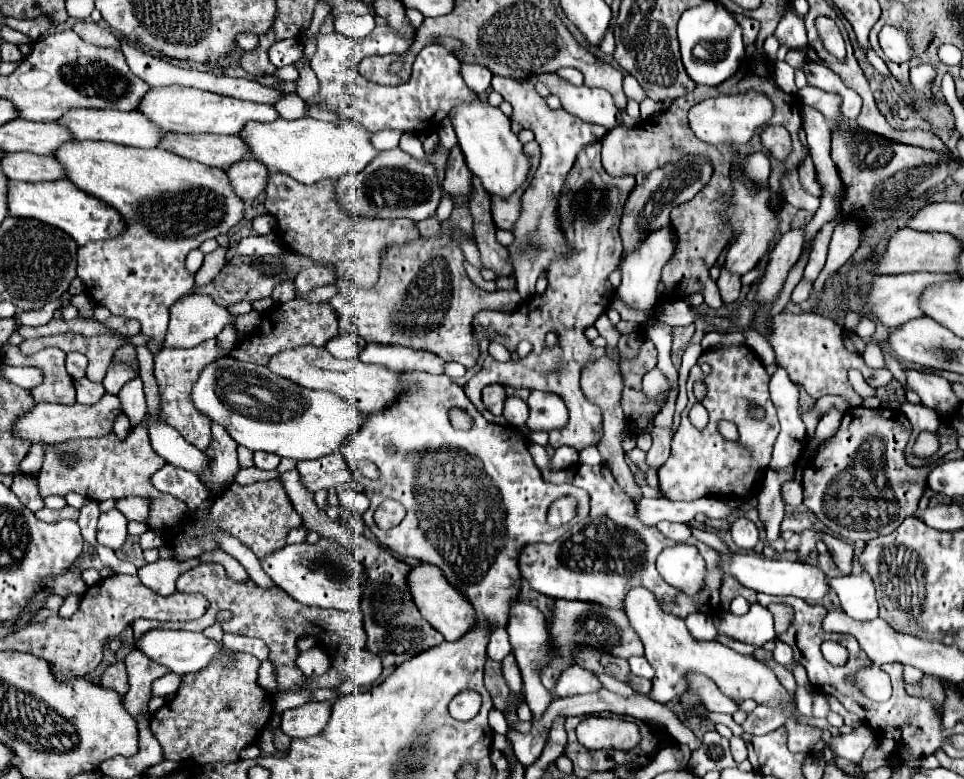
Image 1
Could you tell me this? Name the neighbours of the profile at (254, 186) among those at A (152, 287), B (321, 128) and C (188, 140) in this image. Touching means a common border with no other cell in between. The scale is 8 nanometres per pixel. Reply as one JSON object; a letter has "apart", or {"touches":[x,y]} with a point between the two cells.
{"A":{"touches":[231,187]},"B":{"touches":[260,163]},"C":{"touches":[236,161]}}

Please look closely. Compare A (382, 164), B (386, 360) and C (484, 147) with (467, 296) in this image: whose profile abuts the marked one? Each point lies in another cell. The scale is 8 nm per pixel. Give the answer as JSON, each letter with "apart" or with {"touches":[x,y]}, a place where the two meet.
{"A":{"touches":[443,187]},"B":{"touches":[409,347]},"C":{"touches":[465,161]}}

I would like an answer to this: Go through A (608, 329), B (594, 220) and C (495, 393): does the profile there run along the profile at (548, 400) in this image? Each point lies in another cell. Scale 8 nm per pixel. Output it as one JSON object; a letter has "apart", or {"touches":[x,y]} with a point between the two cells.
{"A":"apart","B":{"touches":[562,401]},"C":"apart"}

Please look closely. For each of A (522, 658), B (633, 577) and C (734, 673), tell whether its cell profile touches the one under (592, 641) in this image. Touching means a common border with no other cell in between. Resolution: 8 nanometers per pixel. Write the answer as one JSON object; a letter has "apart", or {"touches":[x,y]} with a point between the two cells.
{"A":{"touches":[540,678]},"B":{"touches":[589,601]},"C":{"touches":[634,630]}}

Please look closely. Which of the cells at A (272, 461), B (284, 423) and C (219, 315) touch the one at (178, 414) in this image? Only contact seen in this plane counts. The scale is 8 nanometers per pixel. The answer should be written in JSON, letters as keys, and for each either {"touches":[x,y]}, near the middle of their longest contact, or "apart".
{"A":"apart","B":{"touches":[191,387]},"C":{"touches":[191,347]}}

